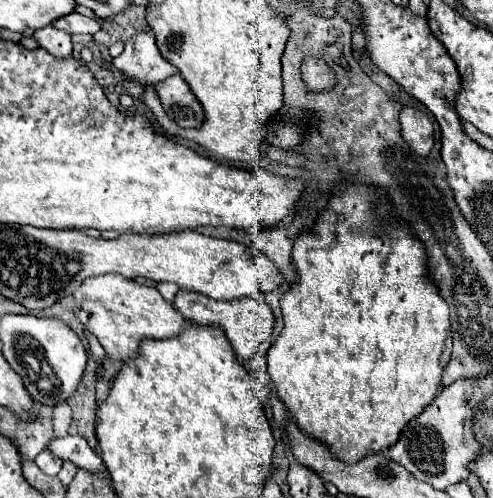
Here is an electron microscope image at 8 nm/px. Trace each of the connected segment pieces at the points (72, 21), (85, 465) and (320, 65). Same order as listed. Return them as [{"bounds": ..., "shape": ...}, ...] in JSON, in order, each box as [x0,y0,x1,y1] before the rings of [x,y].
[{"bounds":[53,13,101,33],"shape":[[[71,13],[71,15],[65,15],[61,19],[57,19],[53,23],[53,27],[57,29],[63,29],[67,33],[97,33],[101,29],[101,23],[95,21],[95,19],[89,19],[89,17],[83,17],[81,13]]]},{"bounds":[49,435,105,475],"shape":[[[65,435],[65,437],[53,439],[49,443],[49,451],[59,455],[61,459],[67,459],[67,461],[75,463],[81,469],[87,469],[93,475],[99,475],[99,473],[105,471],[105,465],[101,461],[101,457],[97,455],[97,451],[93,447],[89,447],[89,443],[83,437]]]},{"bounds":[301,57,337,91],"shape":[[[305,57],[301,61],[301,79],[309,91],[329,91],[337,85],[335,71],[323,57]]]}]

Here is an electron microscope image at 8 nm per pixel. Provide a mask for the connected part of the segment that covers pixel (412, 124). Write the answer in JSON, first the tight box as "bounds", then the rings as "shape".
{"bounds":[399,107,433,155],"shape":[[[403,107],[399,113],[399,125],[405,143],[417,153],[417,155],[429,155],[433,149],[433,123],[429,117],[413,107]]]}

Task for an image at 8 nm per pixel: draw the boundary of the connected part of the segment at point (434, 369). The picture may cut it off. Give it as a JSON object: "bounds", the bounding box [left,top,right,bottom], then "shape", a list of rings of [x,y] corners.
{"bounds":[267,183,451,463],"shape":[[[357,183],[339,185],[335,195],[331,197],[327,209],[321,211],[313,233],[303,233],[293,245],[293,263],[297,267],[297,281],[289,287],[289,291],[281,297],[283,311],[283,331],[275,339],[275,343],[267,351],[267,369],[271,381],[279,393],[279,399],[285,403],[297,427],[313,437],[315,441],[327,445],[327,449],[339,457],[343,463],[357,463],[365,453],[381,453],[389,449],[397,439],[403,427],[417,417],[437,395],[441,371],[451,357],[451,329],[449,329],[449,307],[439,297],[437,287],[427,279],[427,255],[419,239],[411,235],[411,231],[403,225],[387,225],[387,213],[391,211],[391,203],[387,201],[387,193],[383,189],[363,187]]]}

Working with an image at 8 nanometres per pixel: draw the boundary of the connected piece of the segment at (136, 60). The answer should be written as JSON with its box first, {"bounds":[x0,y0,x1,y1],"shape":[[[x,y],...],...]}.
{"bounds":[113,27,179,85],"shape":[[[145,27],[125,43],[125,51],[117,59],[113,59],[113,65],[141,85],[159,83],[173,73],[179,73],[175,65],[163,59],[155,45],[153,33]]]}

